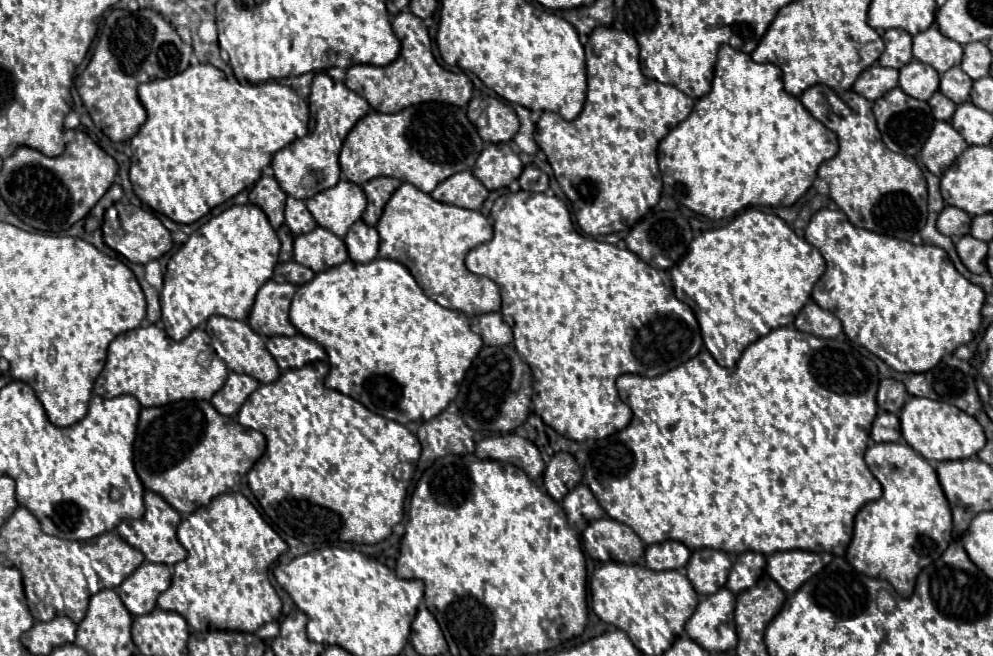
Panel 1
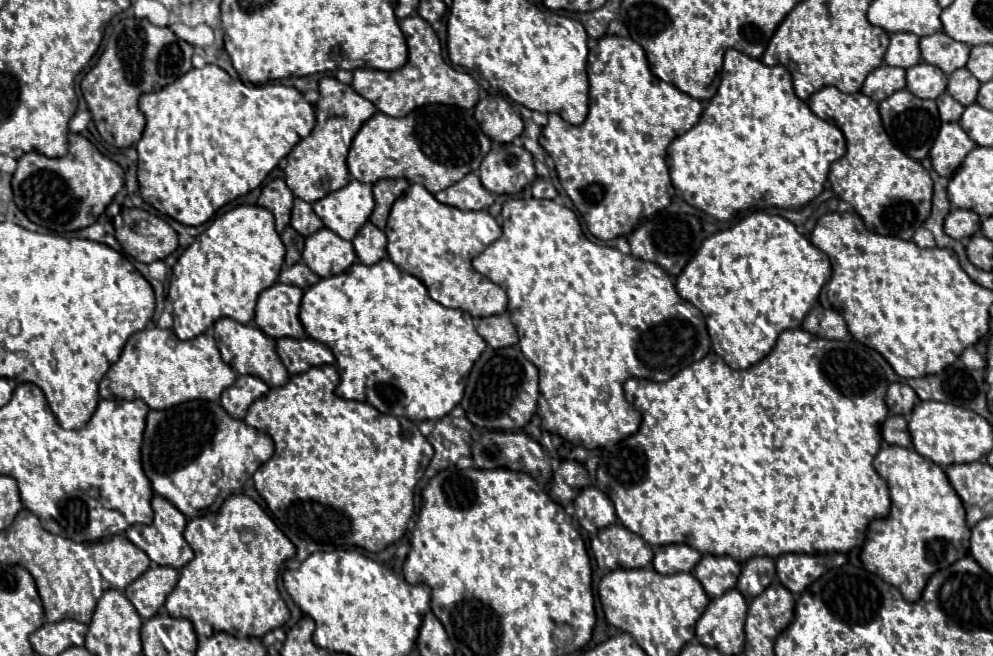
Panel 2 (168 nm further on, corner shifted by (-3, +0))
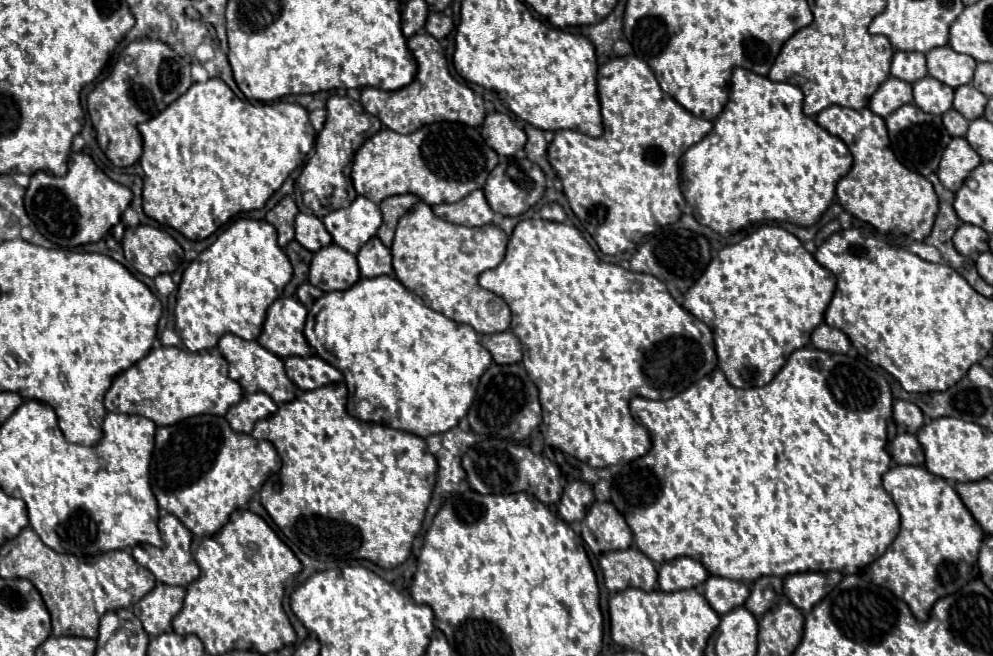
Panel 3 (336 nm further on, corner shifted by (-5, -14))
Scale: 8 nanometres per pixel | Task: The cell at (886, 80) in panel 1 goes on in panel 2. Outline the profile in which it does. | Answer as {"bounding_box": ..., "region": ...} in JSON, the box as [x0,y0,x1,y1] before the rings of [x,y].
{"bounding_box":[862,64,906,102],"region":[[[882,64],[868,74],[862,86],[862,94],[882,102],[884,98],[892,96],[896,90],[902,90],[902,88],[906,88],[906,70]]]}

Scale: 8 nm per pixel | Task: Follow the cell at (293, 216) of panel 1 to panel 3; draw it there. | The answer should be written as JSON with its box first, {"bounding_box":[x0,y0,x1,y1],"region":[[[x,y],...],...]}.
{"bounding_box":[296,214,332,252],"region":[[[298,214],[296,216],[296,240],[308,248],[310,252],[316,252],[332,242],[332,236],[324,228],[322,220],[312,214]]]}

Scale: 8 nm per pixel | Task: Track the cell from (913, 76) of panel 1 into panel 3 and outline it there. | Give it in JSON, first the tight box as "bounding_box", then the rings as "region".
{"bounding_box":[912,76,954,114],"region":[[[926,76],[912,84],[914,88],[914,104],[922,108],[926,114],[944,114],[954,100],[954,90],[932,76]]]}

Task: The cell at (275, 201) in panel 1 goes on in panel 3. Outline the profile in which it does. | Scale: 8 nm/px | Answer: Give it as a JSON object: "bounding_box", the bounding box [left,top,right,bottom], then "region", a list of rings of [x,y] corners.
{"bounding_box":[266,196,298,248],"region":[[[284,196],[268,214],[266,220],[278,230],[278,244],[284,248],[294,238],[294,218],[298,214],[298,206],[294,196]]]}

